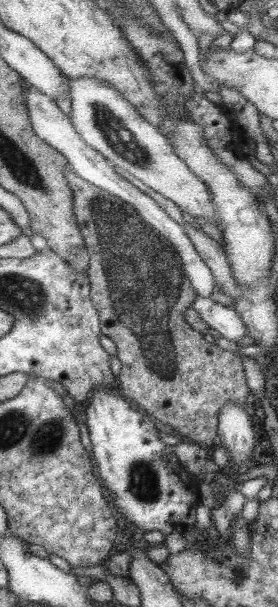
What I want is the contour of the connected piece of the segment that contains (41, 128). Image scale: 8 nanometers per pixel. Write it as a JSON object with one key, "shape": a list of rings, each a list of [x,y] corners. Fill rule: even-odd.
{"shape":[[[22,79],[22,82],[23,102],[26,106],[26,113],[29,117],[31,130],[34,132],[34,135],[46,143],[46,145],[49,145],[52,149],[61,153],[65,157],[67,165],[77,177],[107,191],[109,194],[125,201],[130,207],[133,207],[148,225],[152,226],[158,234],[163,236],[167,242],[172,245],[176,256],[180,260],[186,281],[191,285],[195,295],[209,297],[215,286],[213,275],[209,267],[196,253],[192,242],[184,233],[181,224],[177,224],[169,218],[166,212],[164,212],[154,200],[144,194],[144,192],[138,190],[138,188],[130,184],[130,182],[117,175],[112,167],[112,163],[109,162],[107,158],[102,157],[97,151],[88,147],[88,145],[82,141],[82,138],[74,131],[71,121],[62,113],[62,110],[52,101],[51,97],[40,93],[40,91],[26,80]]]}

